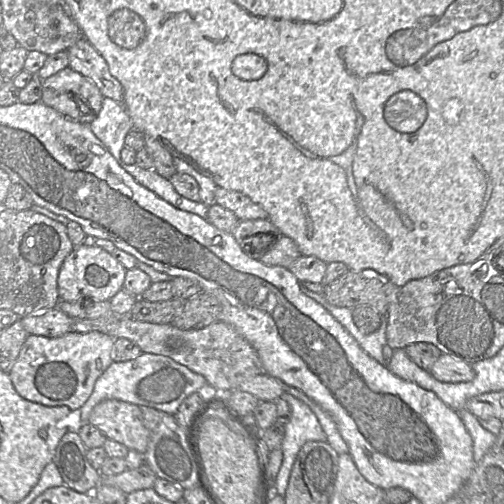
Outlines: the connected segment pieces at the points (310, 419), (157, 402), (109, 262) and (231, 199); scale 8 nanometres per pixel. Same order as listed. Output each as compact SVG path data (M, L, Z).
M288 393L281 397L290 407L290 419L285 424L281 446L283 461L275 481L274 493L285 496L294 461L305 443L324 442L327 437L316 415L302 401Z
M143 352L134 360L113 362L107 368L96 381L94 390L83 407L72 411L72 429L76 429L83 423L88 423L93 408L104 400L116 399L174 416L183 401L190 395L207 391L208 382L202 375L191 371L167 356Z
M75 246L65 258L58 275L58 293L61 301L109 301L123 289L125 267L108 251L98 246Z
M217 186L215 204L232 211L239 220L268 219L268 213L248 196Z

